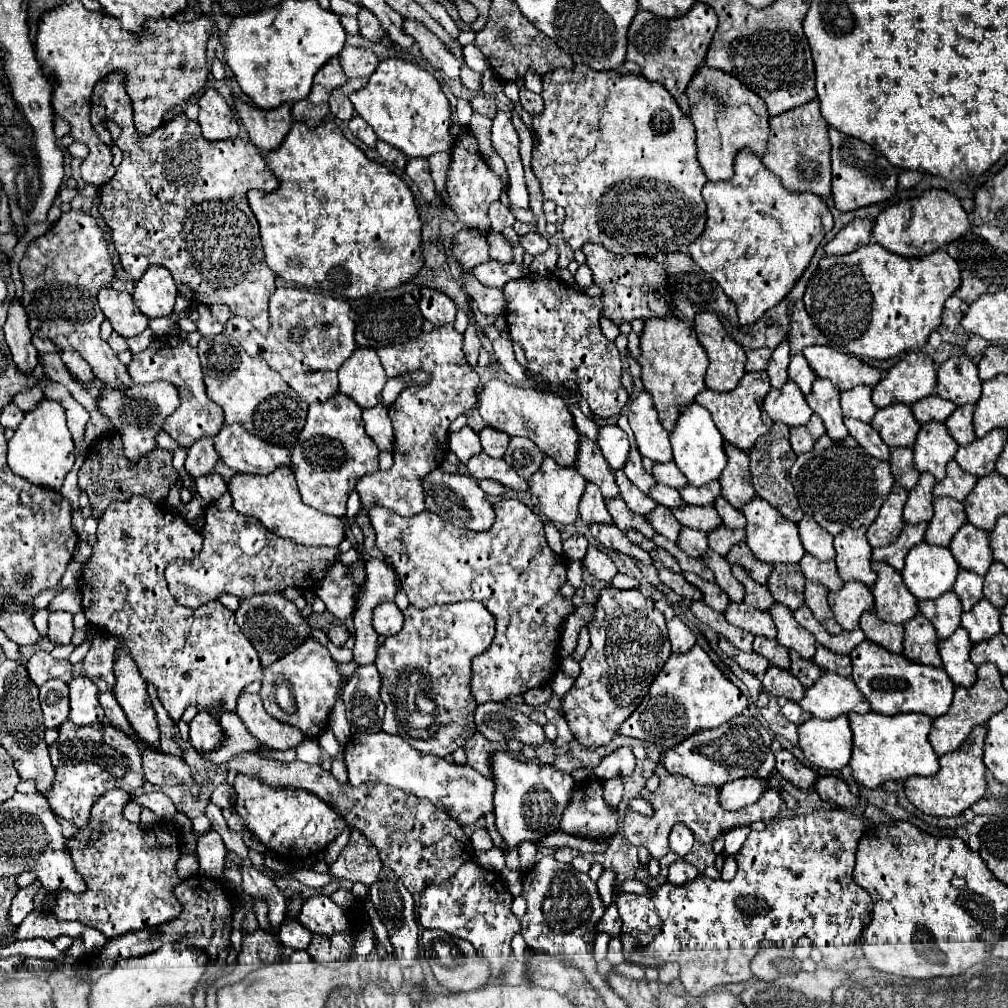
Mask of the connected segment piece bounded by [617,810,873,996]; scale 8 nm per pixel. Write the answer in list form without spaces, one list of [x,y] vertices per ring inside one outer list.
[[[819,810],[791,820],[773,820],[763,832],[749,834],[743,848],[735,854],[739,870],[729,882],[697,876],[693,882],[681,886],[665,882],[653,888],[653,896],[617,894],[617,910],[623,920],[619,938],[625,960],[645,968],[679,962],[679,980],[689,996],[701,996],[721,984],[751,980],[751,960],[759,952],[763,940],[785,942],[785,948],[791,950],[799,936],[807,936],[811,944],[819,948],[827,966],[837,968],[845,964],[853,958],[861,930],[869,922],[873,910],[871,896],[857,886],[851,876],[859,840],[867,830],[869,828],[863,826],[861,818],[843,810]]]

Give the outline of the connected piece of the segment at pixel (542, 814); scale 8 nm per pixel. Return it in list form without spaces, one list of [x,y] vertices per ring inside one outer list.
[[[497,752],[493,756],[493,780],[497,784],[495,790],[495,826],[503,838],[505,848],[491,848],[485,852],[475,852],[475,860],[479,866],[489,868],[493,872],[501,872],[505,868],[505,856],[509,850],[517,848],[523,840],[543,840],[559,828],[565,808],[573,796],[575,780],[571,774],[555,770],[551,764],[531,764],[519,762],[511,758],[507,752]]]

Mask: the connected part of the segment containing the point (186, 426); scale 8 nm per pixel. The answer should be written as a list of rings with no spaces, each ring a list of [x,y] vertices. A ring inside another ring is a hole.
[[[169,336],[153,340],[149,348],[145,348],[139,354],[133,354],[133,362],[127,366],[127,370],[129,370],[129,376],[133,378],[133,382],[137,382],[137,384],[165,380],[165,382],[173,382],[173,386],[177,386],[181,402],[179,402],[177,410],[171,414],[171,418],[165,418],[163,430],[173,440],[177,440],[181,446],[189,448],[195,440],[199,440],[203,436],[213,436],[223,426],[221,406],[217,406],[213,400],[207,398],[201,364],[197,358],[197,348],[189,346],[185,340],[179,340],[179,338],[171,340]]]

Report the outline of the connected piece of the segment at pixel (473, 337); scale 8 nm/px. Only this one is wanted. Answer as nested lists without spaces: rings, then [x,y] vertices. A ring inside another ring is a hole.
[[[469,326],[469,328],[463,332],[463,338],[465,338],[465,342],[463,342],[465,358],[467,358],[467,362],[469,362],[471,366],[475,366],[475,364],[477,364],[479,350],[481,350],[481,342],[479,342],[479,336],[477,336],[475,328],[473,328],[473,326]]]

